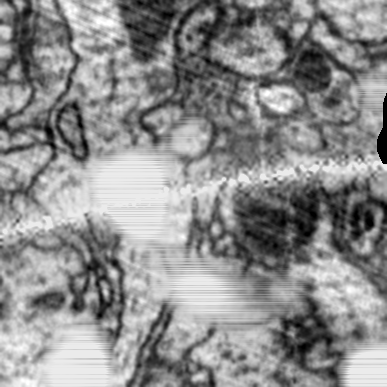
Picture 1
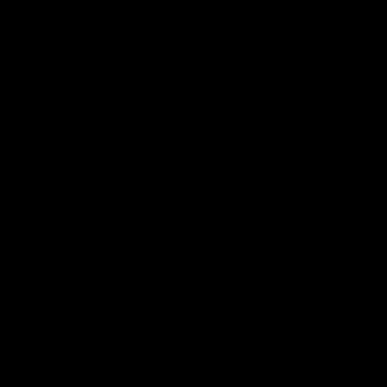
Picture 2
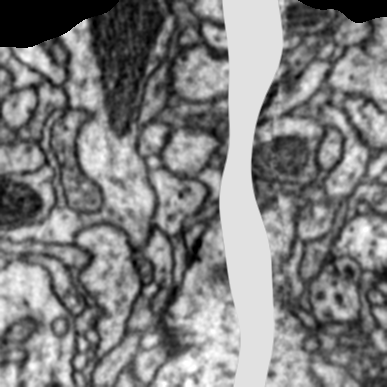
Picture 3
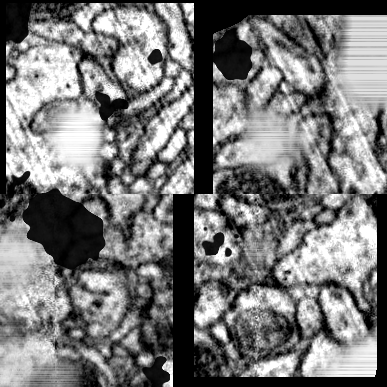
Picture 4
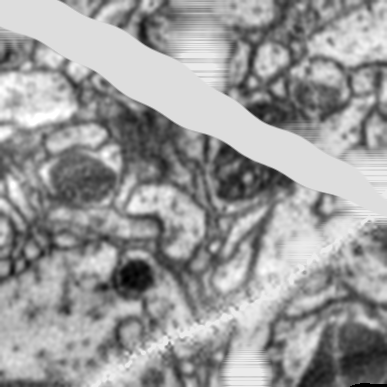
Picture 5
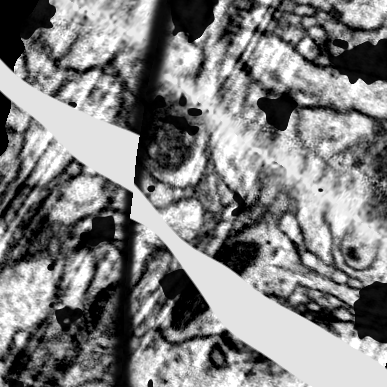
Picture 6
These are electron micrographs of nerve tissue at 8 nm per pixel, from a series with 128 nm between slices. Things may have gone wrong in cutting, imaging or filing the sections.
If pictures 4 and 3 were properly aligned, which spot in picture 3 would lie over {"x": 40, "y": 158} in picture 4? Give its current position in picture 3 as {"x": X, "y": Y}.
{"x": 23, "y": 369}

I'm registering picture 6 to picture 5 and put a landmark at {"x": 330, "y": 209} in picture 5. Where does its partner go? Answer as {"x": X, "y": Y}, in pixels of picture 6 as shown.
{"x": 235, "y": 90}

